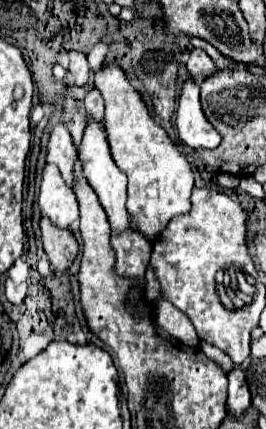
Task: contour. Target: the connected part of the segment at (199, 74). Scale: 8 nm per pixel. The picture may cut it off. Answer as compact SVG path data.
M192 48L192 50L190 50L186 68L188 68L188 72L194 76L196 82L202 82L204 78L208 78L208 76L212 76L212 74L216 72L212 58L210 58L204 50L200 50L200 48Z

